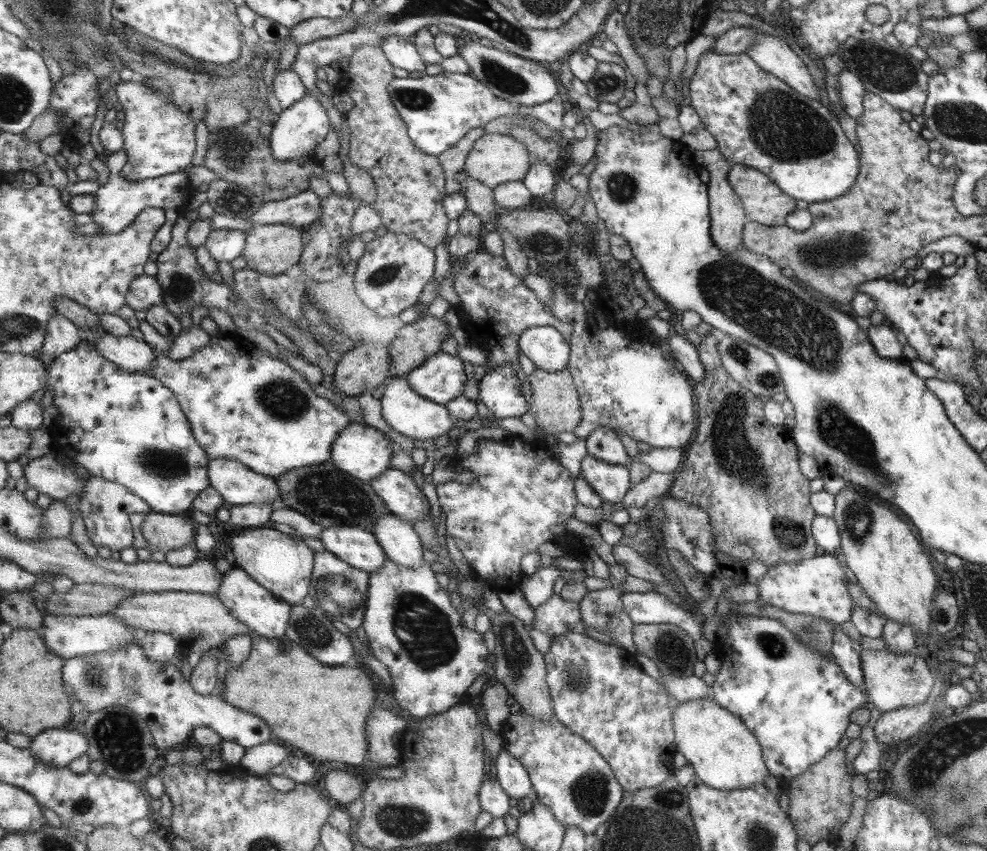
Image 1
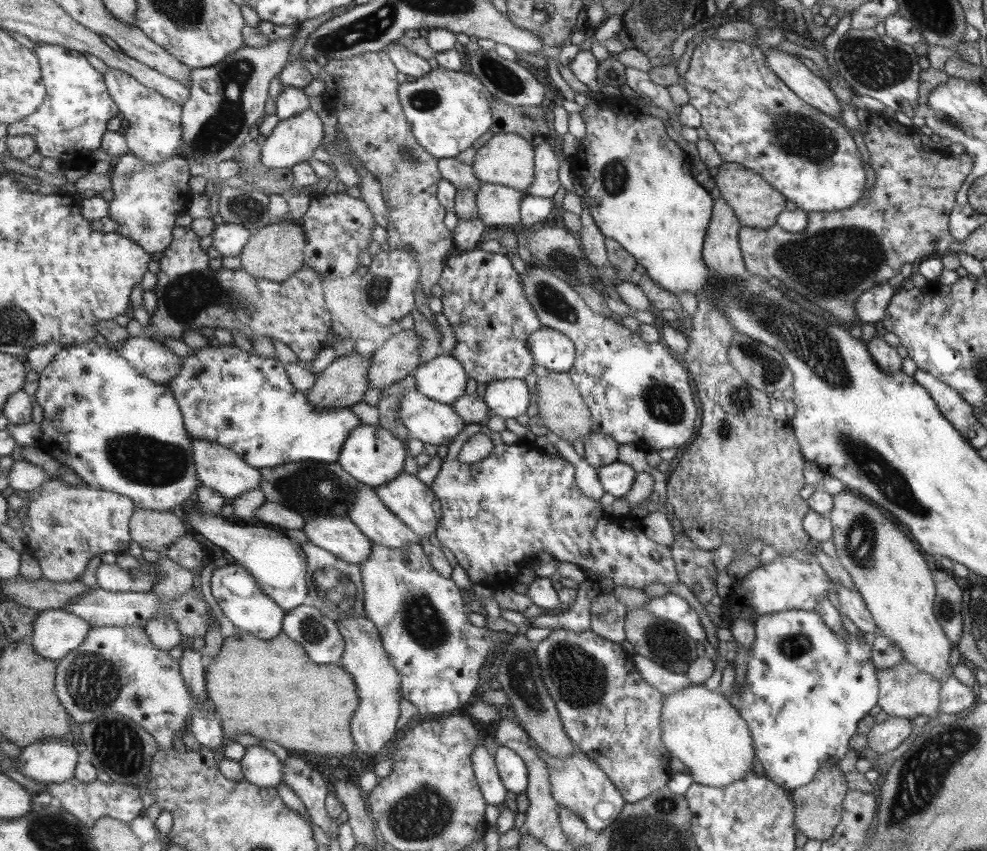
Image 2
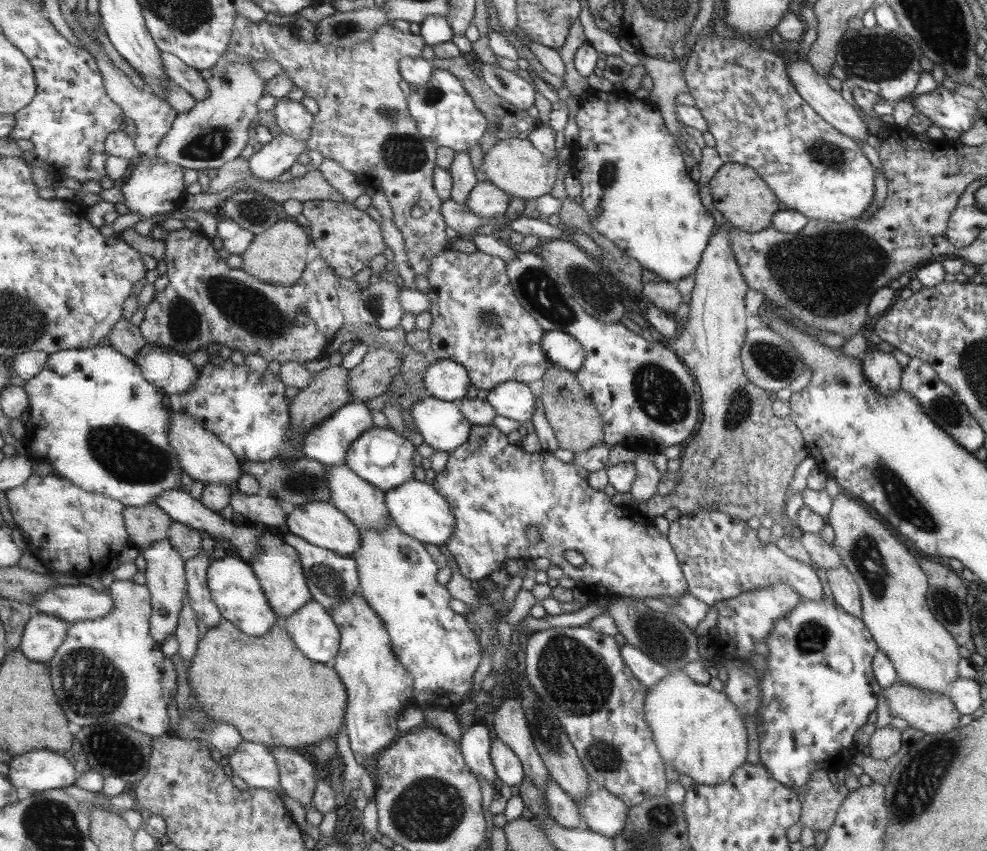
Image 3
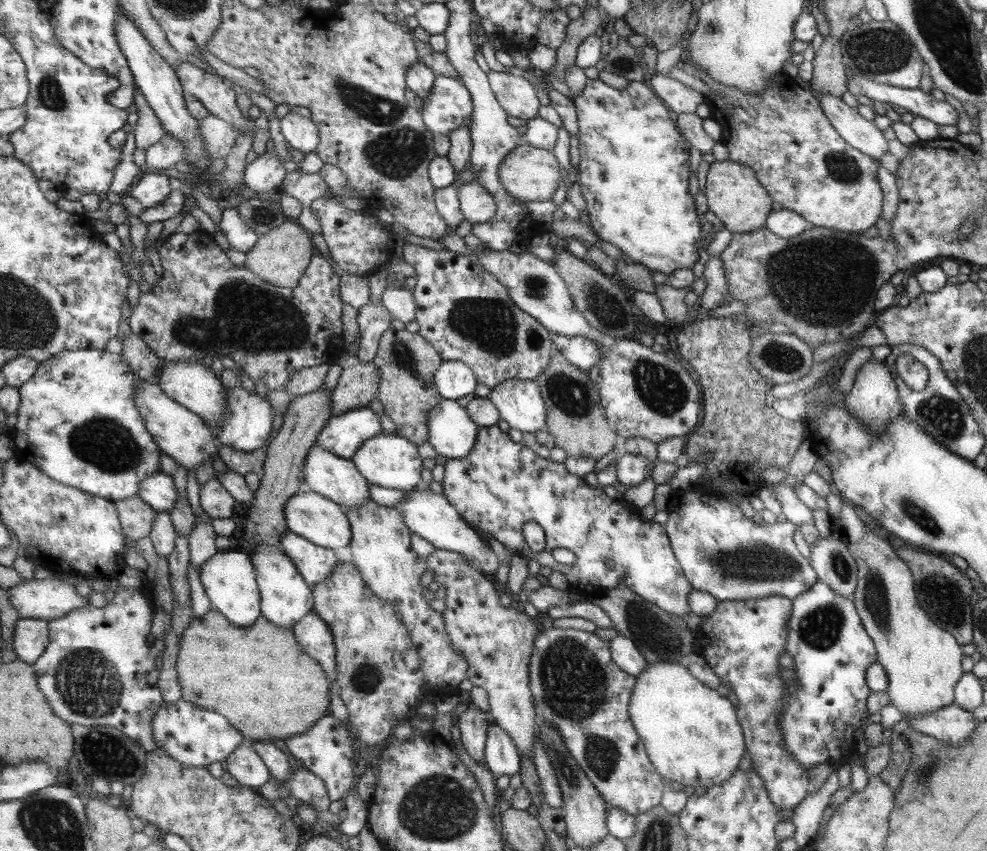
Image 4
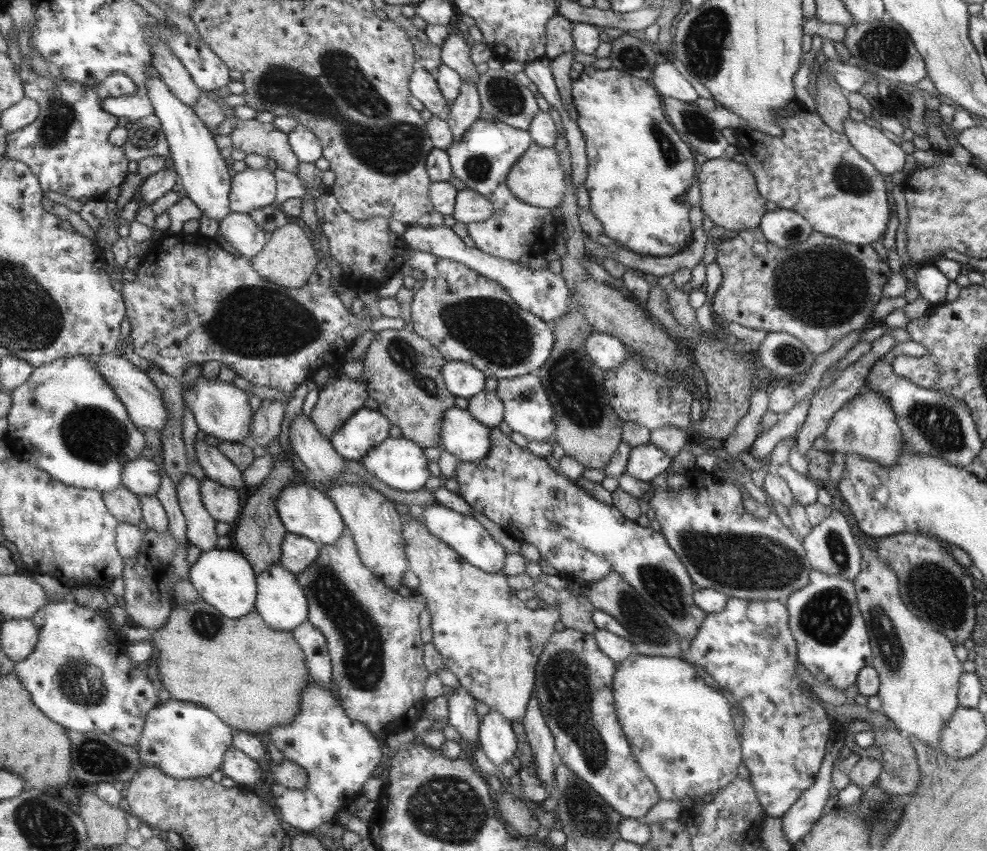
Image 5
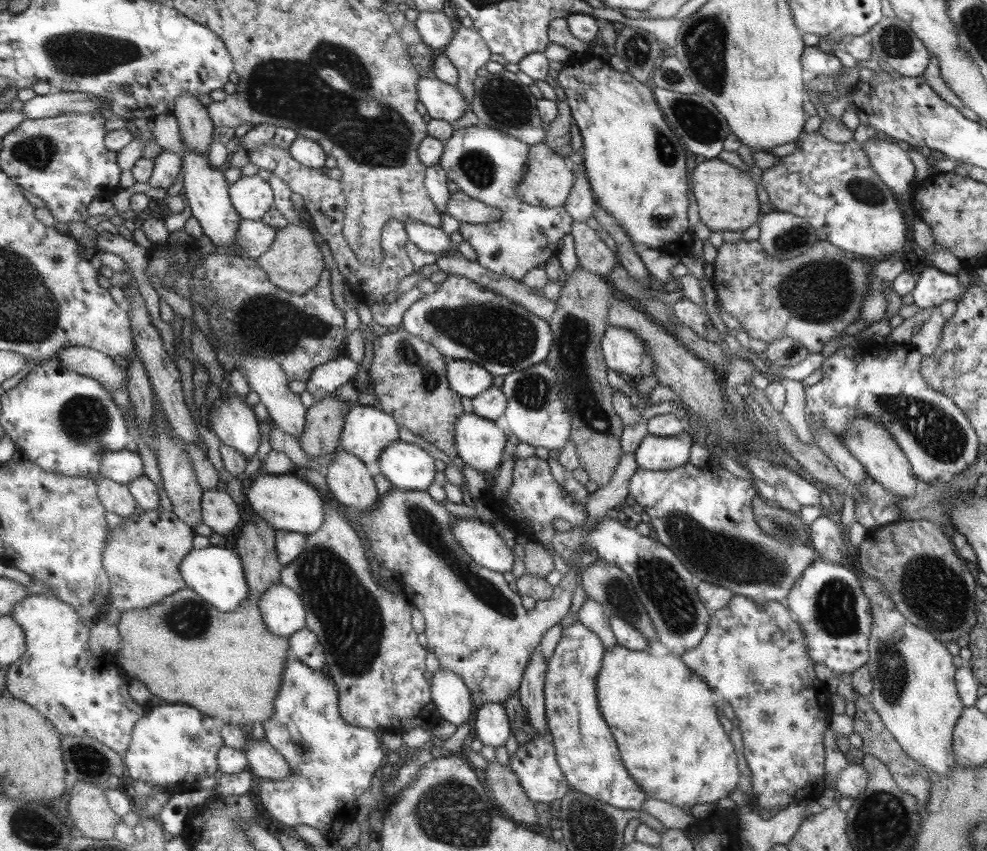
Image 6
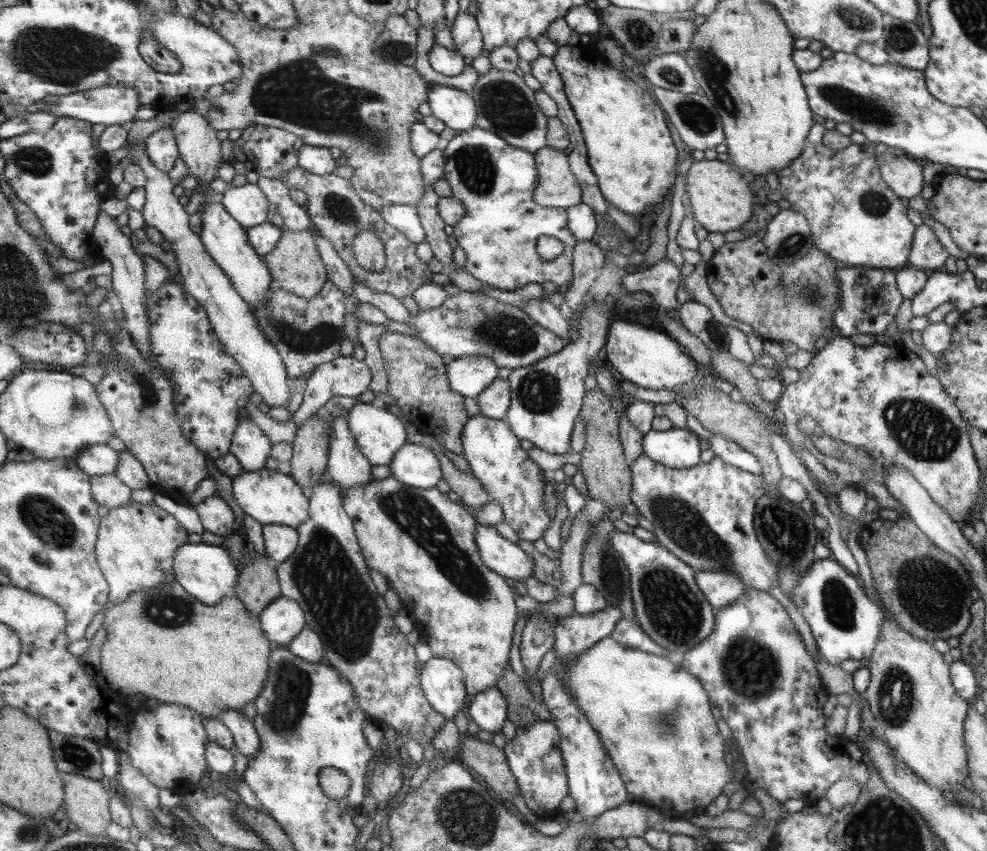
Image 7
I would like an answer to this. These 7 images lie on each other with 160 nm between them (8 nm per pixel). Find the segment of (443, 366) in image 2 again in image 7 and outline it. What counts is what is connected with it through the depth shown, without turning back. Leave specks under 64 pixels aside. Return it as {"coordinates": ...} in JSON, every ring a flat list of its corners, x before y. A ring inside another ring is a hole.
{"coordinates":[[485,355,464,356,446,360,446,379,449,388,474,399,497,379,497,365]]}

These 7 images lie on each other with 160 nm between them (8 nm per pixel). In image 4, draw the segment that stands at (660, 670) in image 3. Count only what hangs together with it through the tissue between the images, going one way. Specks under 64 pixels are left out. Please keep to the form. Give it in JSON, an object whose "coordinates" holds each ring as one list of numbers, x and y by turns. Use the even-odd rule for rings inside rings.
{"coordinates":[[617,634,611,640,608,640,608,648,617,668,624,670,631,677,639,676,645,670,647,662,635,648,632,640]]}

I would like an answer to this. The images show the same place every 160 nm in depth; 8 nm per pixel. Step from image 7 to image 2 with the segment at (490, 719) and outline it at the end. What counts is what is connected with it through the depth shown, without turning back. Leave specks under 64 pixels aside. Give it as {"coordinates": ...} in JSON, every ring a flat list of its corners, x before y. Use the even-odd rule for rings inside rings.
{"coordinates":[[501,745,496,748,493,758,506,791,515,794,525,792,528,772,524,762,512,750]]}

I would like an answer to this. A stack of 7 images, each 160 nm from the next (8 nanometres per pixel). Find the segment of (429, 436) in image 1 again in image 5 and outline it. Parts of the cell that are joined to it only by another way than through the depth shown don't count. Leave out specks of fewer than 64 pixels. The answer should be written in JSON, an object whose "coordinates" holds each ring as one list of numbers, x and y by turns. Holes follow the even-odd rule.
{"coordinates":[[448,408,440,428,440,450,452,454,460,462,483,461,491,450,491,429,481,424,466,410]]}

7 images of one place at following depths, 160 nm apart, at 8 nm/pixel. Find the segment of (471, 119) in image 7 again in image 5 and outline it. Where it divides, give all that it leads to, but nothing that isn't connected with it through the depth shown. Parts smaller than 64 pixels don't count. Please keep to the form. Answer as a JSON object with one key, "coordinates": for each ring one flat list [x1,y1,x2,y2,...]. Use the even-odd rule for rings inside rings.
{"coordinates":[[421,68,414,69,409,79,409,92,423,105,428,116,443,117,448,110,448,102,437,88,434,76]]}

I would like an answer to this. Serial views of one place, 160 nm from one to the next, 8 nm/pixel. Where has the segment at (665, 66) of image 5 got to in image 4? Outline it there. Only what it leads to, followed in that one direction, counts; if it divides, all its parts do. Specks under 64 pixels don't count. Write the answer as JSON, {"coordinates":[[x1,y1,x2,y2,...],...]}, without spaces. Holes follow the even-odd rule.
{"coordinates":[[661,73,647,77,646,81,650,84,654,93,665,101,670,109,677,113,694,113,695,106,705,102,706,98,700,92,682,85,673,78,669,78]]}

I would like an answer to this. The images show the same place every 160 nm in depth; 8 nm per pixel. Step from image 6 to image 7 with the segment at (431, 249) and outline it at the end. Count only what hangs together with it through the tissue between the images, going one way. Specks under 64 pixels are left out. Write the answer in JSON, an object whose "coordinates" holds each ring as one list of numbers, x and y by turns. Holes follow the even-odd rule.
{"coordinates":[[397,204,381,208,379,214,385,222,400,230,413,244,425,242,424,228,420,224,414,207]]}

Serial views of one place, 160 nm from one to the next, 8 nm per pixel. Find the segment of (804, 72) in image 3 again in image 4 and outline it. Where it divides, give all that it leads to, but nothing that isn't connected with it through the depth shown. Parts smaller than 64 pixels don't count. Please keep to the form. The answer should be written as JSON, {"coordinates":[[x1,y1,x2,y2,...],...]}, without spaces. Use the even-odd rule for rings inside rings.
{"coordinates":[[827,92,822,94,819,103,833,128,853,148,875,160,887,152,887,140,871,122,859,116,856,107,845,106,841,100,829,96]]}

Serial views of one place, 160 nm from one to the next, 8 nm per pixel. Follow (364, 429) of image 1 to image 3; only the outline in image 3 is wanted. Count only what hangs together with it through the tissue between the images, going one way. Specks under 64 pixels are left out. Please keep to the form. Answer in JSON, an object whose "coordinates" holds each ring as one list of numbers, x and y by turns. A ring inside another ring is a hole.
{"coordinates":[[373,426,348,448,344,465,365,482,385,492,407,483,409,478,413,476,411,458,413,458,412,441,401,438,401,436,395,436,395,440,389,440,389,444,387,444,383,427]]}

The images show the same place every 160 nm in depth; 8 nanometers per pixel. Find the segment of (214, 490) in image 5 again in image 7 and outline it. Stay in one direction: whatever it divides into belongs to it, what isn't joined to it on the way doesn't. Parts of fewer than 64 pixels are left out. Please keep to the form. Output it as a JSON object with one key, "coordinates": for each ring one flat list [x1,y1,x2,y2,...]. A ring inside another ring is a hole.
{"coordinates":[[219,496,206,498,195,509,204,530,223,537,230,535,235,530,235,513,223,498]]}

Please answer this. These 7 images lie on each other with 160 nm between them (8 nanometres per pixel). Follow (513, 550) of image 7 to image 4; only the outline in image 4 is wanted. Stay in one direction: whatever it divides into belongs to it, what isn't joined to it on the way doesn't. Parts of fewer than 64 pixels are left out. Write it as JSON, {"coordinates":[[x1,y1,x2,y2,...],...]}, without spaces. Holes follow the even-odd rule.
{"coordinates":[[427,486,412,488,409,495,404,497,395,505,399,508,401,516,404,517,404,523,408,528,420,536,423,540,427,540,435,549,443,549,470,558,475,561,479,570,486,572,487,575,494,575,497,566,499,566,499,558,491,552,491,547,487,546,476,532,476,529,464,520,464,517,453,508,452,504,447,504,447,500,443,498,443,494,433,493]]}

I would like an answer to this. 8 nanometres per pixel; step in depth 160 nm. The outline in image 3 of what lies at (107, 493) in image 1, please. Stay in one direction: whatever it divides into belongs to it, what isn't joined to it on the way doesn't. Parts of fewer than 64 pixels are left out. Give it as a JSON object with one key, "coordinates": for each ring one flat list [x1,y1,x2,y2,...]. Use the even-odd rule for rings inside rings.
{"coordinates":[[33,473,25,484,6,491,11,514,15,524,27,535,30,552,45,566,49,573,79,572,79,574,101,575,107,571,109,562,115,562,119,554,129,546,133,546,129,531,125,524,124,510,126,506,104,493,85,492,65,477,52,473,39,476]]}

